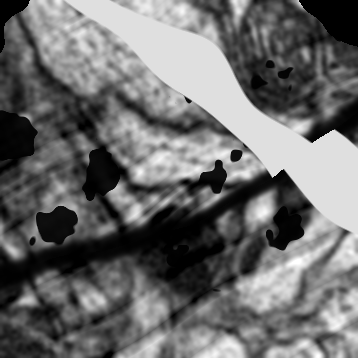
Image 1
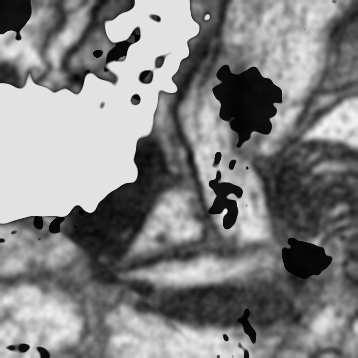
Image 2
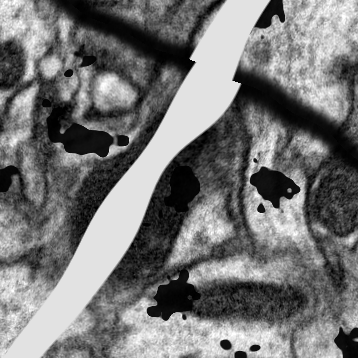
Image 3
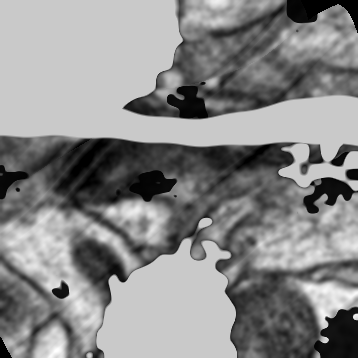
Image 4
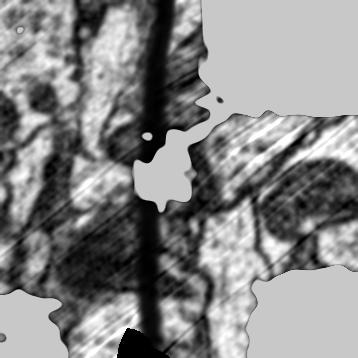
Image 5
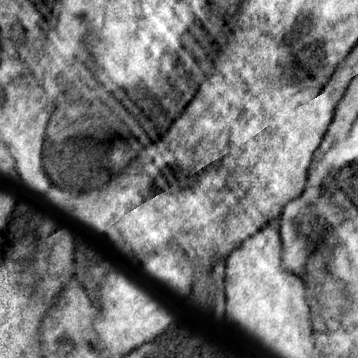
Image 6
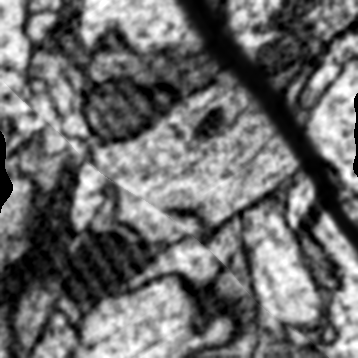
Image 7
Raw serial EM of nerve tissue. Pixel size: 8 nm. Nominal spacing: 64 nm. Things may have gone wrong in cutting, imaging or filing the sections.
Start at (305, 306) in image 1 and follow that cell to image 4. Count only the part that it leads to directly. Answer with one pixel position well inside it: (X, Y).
(51, 343)

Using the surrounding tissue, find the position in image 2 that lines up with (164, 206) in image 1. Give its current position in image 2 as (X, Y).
(163, 146)

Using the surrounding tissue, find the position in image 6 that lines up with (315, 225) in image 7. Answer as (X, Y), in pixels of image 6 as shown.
(310, 260)

